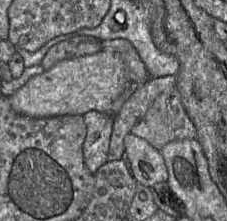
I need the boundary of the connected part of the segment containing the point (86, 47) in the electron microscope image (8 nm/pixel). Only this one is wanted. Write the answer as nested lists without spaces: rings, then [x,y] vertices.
[[[80,35],[53,45],[43,57],[41,66],[48,70],[62,60],[94,54],[100,50],[101,40]]]

